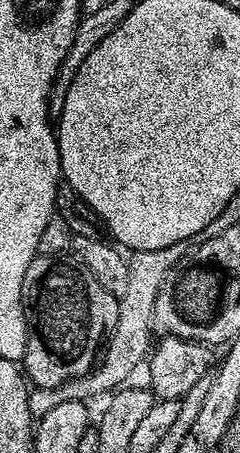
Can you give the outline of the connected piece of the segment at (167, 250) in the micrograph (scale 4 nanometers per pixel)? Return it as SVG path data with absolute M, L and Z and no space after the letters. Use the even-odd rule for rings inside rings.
M181 241L172 247L164 247L160 251L131 252L128 257L128 288L124 295L118 298L118 314L116 323L107 334L102 358L95 369L84 376L72 379L55 389L30 389L30 416L37 419L48 415L52 407L69 401L87 401L98 393L108 393L119 388L133 366L147 358L152 340L150 329L154 325L154 308L156 295L164 283L167 273L182 264L188 253L187 242ZM187 248L187 249L186 249Z

